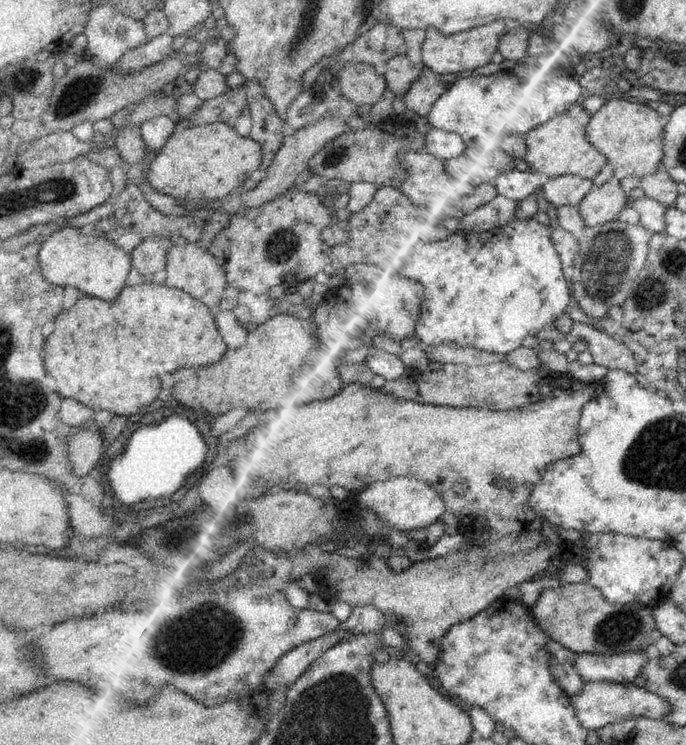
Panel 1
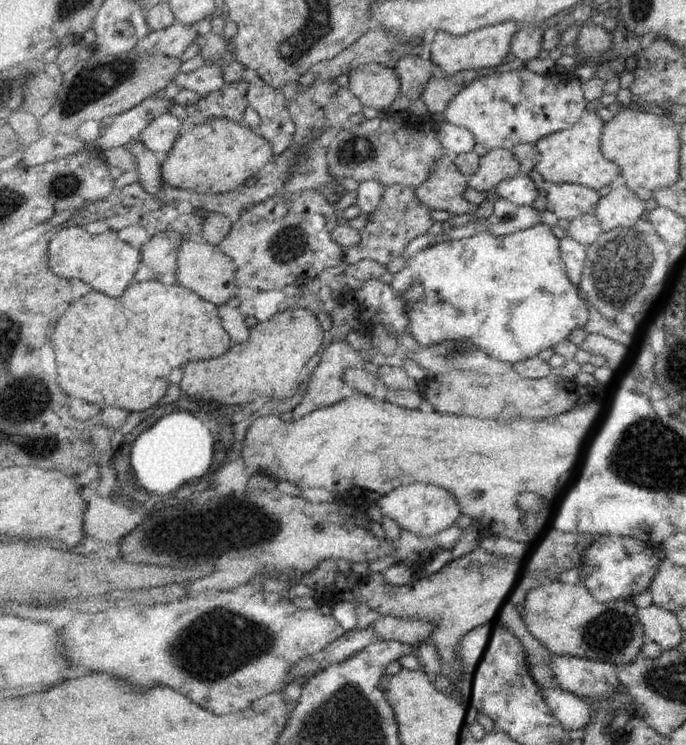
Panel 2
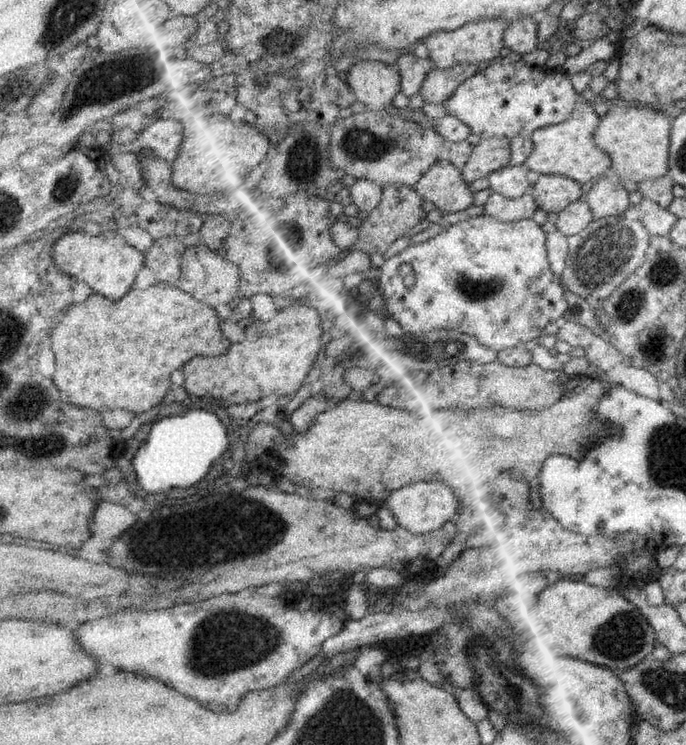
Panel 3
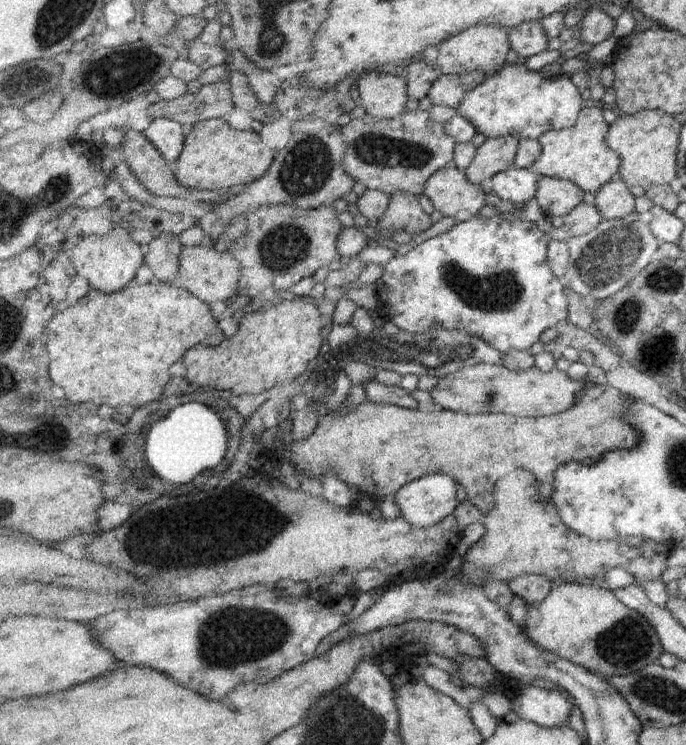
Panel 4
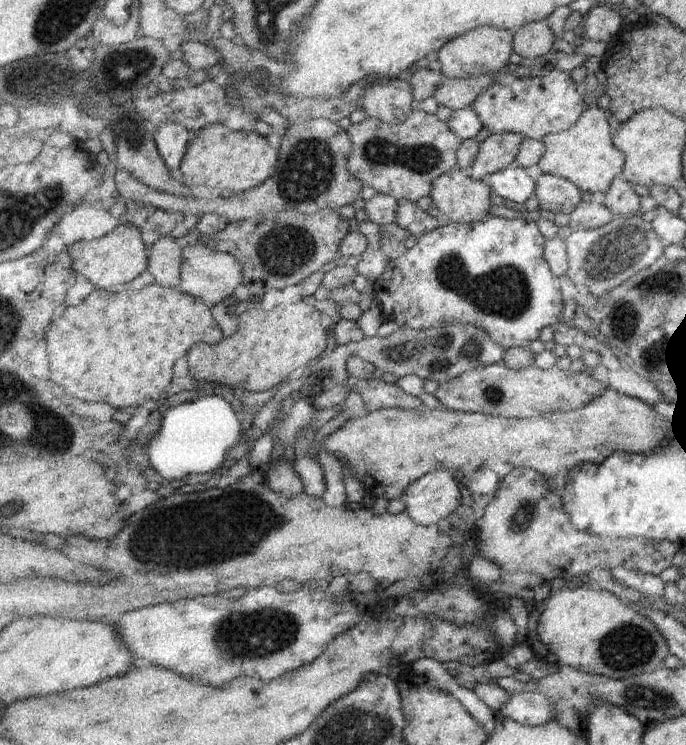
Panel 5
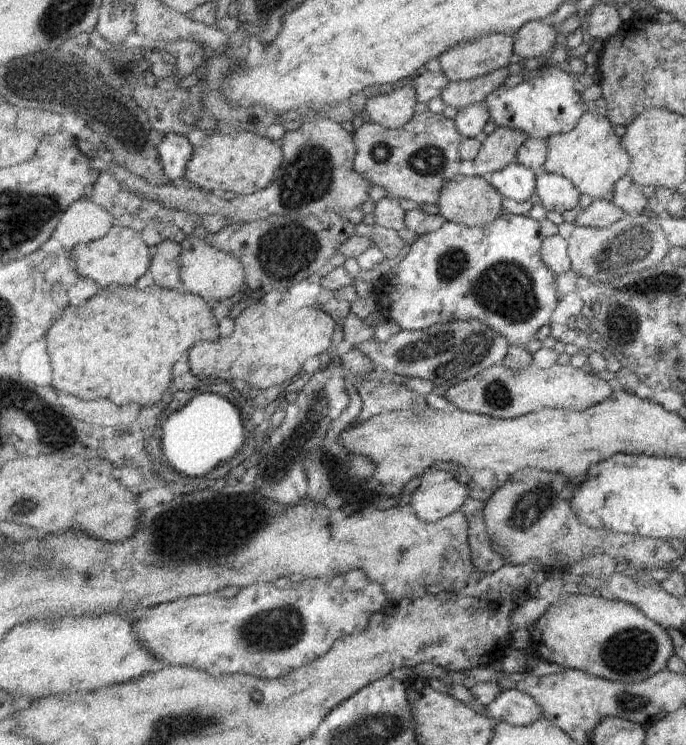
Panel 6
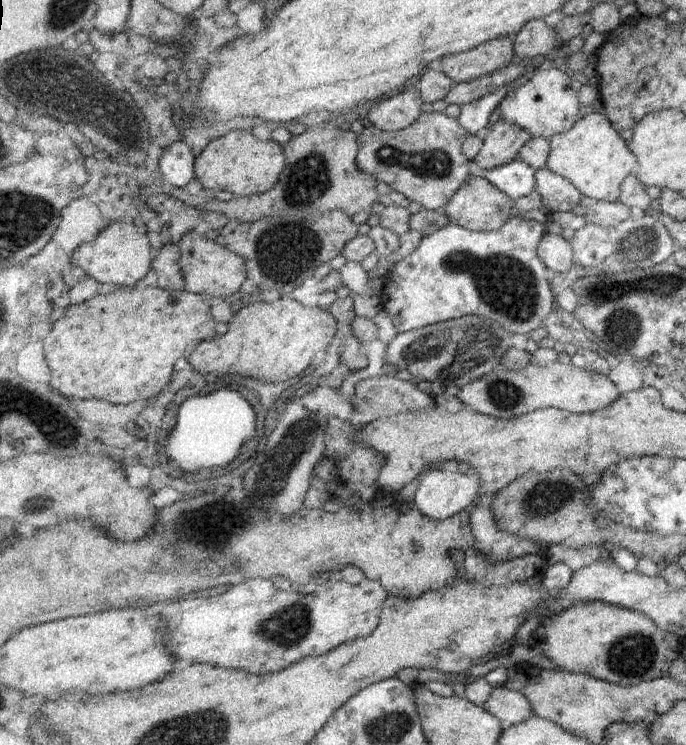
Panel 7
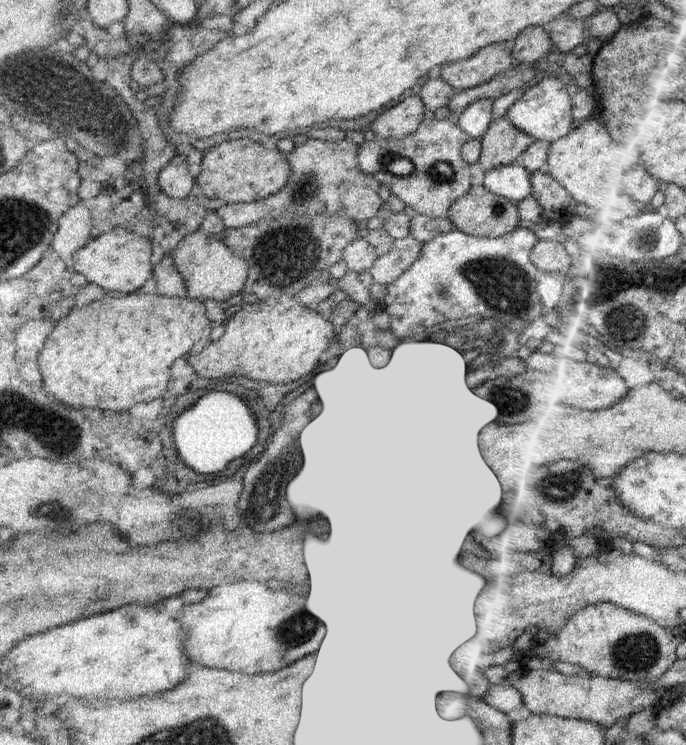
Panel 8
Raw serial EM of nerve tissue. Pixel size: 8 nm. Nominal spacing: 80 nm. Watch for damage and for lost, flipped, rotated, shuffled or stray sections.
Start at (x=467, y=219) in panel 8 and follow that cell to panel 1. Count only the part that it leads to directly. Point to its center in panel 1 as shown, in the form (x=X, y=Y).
(x=427, y=185)

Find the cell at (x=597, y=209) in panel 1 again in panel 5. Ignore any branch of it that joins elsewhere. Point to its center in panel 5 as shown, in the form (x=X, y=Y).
(x=621, y=199)

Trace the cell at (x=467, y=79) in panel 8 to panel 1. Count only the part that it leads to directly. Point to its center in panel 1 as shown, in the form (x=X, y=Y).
(x=448, y=55)

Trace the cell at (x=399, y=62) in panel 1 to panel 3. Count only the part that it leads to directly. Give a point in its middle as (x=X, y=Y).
(x=413, y=71)

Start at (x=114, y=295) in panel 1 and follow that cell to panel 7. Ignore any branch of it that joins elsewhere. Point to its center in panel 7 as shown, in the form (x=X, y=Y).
(x=122, y=256)

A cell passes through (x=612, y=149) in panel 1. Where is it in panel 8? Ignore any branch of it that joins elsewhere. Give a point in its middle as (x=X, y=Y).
(x=673, y=137)

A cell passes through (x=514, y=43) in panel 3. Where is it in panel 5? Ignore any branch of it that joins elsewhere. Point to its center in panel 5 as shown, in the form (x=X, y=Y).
(x=536, y=40)

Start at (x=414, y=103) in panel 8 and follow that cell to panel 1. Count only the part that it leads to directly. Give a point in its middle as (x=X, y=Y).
(x=359, y=82)

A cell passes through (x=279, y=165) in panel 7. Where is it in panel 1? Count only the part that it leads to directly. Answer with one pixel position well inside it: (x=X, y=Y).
(x=204, y=164)

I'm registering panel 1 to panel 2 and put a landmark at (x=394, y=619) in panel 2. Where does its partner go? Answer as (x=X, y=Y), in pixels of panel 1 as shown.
(x=388, y=611)

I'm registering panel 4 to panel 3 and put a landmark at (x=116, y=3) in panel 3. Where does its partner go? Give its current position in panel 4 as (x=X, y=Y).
(x=112, y=0)

